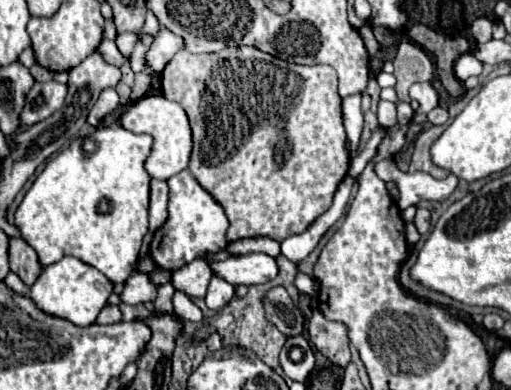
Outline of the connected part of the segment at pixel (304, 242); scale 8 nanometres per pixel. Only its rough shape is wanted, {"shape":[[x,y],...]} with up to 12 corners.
{"shape":[[346,177],[332,207],[304,233],[280,243],[280,253],[300,265],[342,217],[352,191]]}

